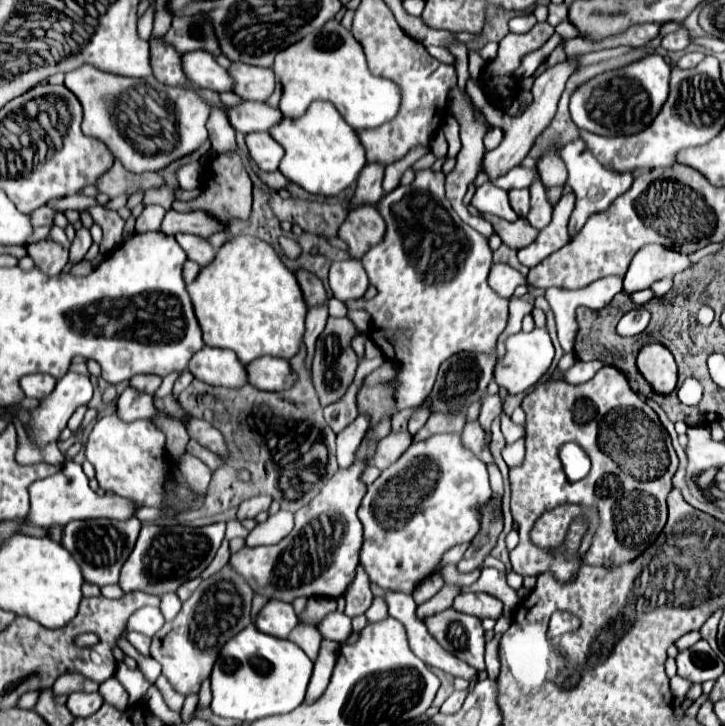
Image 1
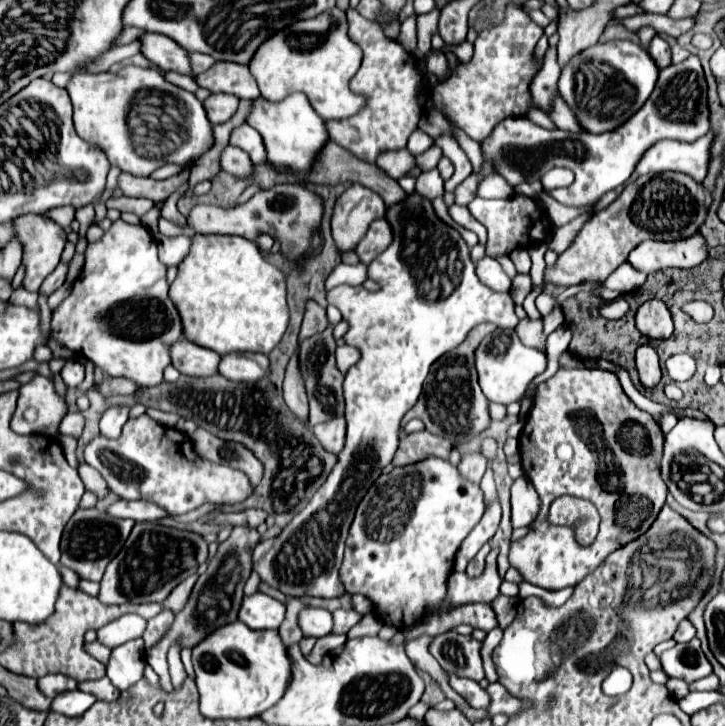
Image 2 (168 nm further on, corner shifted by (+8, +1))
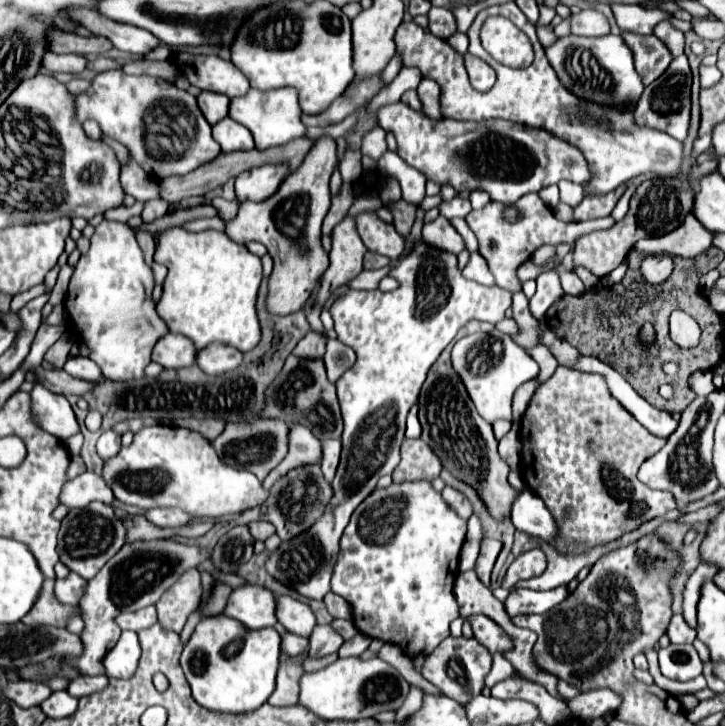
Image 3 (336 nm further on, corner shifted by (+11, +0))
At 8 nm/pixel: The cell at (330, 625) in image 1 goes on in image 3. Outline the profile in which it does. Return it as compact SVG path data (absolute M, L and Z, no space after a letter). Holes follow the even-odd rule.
M286 595L278 597L276 617L290 633L300 637L310 637L310 633L316 627L316 615L312 613L312 609L306 603Z

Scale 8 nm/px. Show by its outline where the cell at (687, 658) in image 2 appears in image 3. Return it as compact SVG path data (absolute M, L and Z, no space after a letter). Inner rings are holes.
M668 645L658 651L660 671L668 679L690 681L702 675L702 661L694 645Z

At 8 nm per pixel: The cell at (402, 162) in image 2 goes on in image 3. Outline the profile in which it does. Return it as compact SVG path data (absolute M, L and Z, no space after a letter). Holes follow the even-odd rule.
M374 129L368 133L368 137L364 137L362 141L362 155L366 157L372 157L374 161L378 161L386 151L386 131L384 129Z

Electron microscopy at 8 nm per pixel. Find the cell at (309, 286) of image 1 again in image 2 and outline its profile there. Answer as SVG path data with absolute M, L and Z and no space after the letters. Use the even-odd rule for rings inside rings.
M307 302L307 310L305 310L305 318L303 318L299 340L305 340L307 336L321 334L327 328L327 324L329 322L327 322L327 316L325 316L325 310L319 308L315 302Z

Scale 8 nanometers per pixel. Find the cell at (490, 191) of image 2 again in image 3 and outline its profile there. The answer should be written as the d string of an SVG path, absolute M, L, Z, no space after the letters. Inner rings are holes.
M474 189L474 191L470 191L470 201L472 201L472 209L480 209L490 201L490 195L482 189Z

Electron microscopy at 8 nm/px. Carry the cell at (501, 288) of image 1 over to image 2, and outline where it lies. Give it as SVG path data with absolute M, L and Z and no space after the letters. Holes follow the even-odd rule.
M489 256L481 258L475 268L477 268L477 278L491 290L507 292L511 288L511 278L505 274L503 266L495 258L489 258Z

